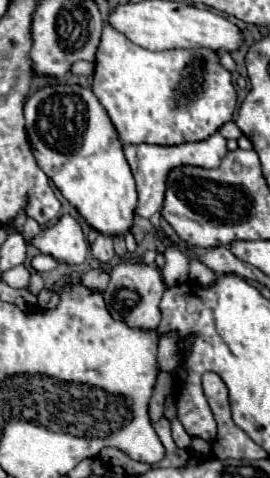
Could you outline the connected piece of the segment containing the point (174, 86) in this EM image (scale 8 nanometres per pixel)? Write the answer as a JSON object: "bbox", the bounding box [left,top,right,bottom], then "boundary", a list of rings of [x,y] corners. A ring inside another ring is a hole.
{"bbox":[93,26,237,146],"boundary":[[[111,26],[103,28],[101,44],[97,48],[93,92],[109,112],[123,144],[145,142],[145,144],[175,146],[205,140],[213,132],[217,132],[225,122],[229,122],[237,108],[237,92],[233,86],[231,72],[221,66],[217,52],[211,52],[209,48],[189,48],[189,50],[177,48],[177,50],[151,52],[147,48],[133,44]]]}

